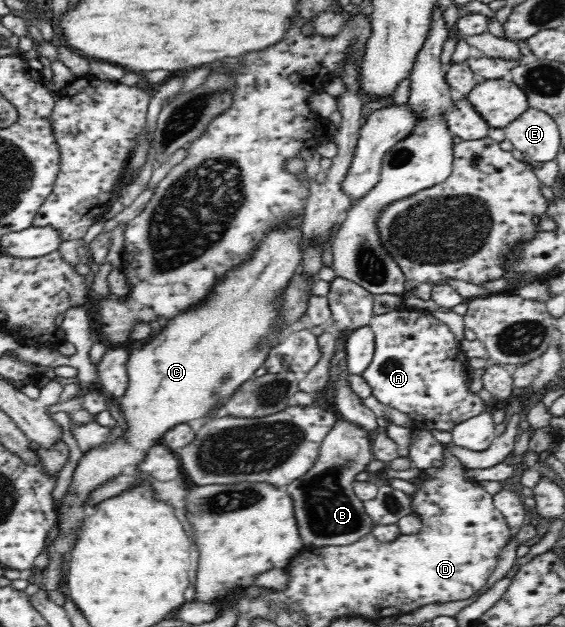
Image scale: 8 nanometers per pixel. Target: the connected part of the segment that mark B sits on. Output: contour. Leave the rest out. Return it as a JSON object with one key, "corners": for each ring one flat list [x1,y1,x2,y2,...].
{"corners":[[344,417,337,418,321,442,312,468,284,488,291,498,296,527,304,547,348,546,373,530,374,523,365,513,364,502,353,491,353,482,375,459,372,440,378,433,384,433,384,427,377,426,370,431]]}

